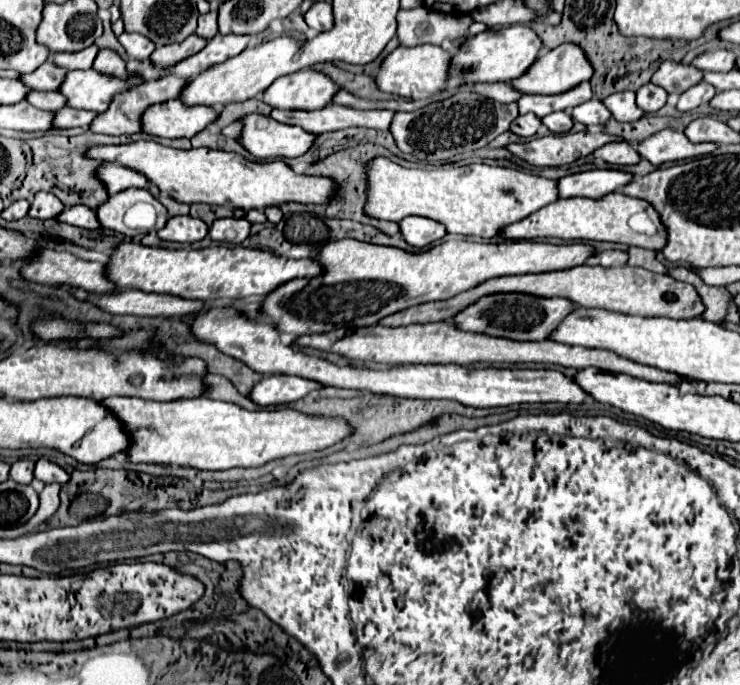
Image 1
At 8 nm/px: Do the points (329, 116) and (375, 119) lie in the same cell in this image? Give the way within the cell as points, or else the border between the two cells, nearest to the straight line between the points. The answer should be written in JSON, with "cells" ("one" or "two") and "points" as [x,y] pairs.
{"cells":"one","points":[[352,116]]}

